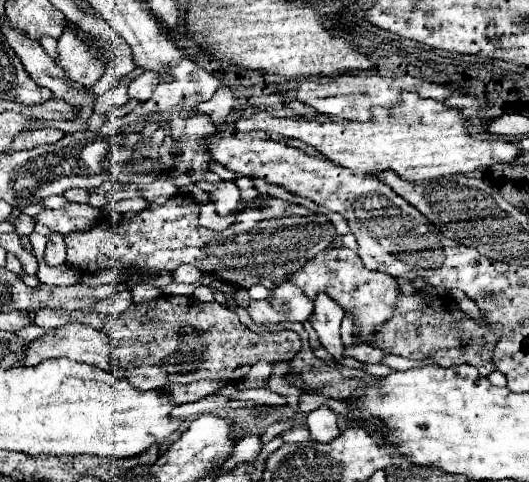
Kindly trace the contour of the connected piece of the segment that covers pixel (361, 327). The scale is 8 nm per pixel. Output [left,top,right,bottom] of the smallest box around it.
[283,247,401,345]

